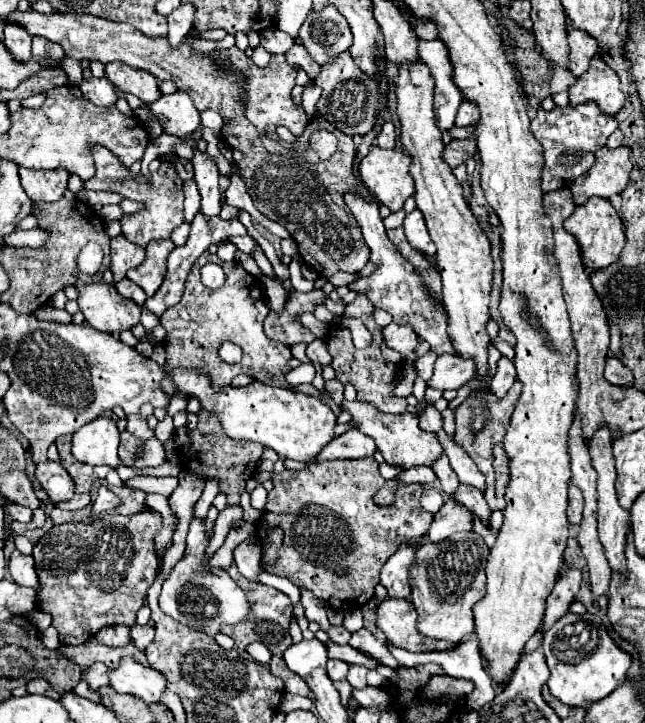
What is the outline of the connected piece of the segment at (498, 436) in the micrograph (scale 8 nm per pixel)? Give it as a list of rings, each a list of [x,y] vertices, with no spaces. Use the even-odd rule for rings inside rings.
[[[515,382],[513,388],[503,398],[497,398],[495,394],[485,390],[483,392],[483,402],[481,402],[481,398],[477,398],[477,392],[473,392],[463,404],[459,404],[455,408],[455,420],[457,420],[455,442],[467,450],[467,454],[473,458],[477,468],[483,472],[485,482],[487,482],[485,500],[487,500],[491,510],[503,510],[505,508],[505,486],[509,482],[509,470],[507,470],[507,454],[503,452],[503,436],[505,436],[505,432],[509,428],[509,418],[513,414],[513,408],[515,408],[517,400],[519,400],[519,382]],[[477,406],[485,408],[489,418],[487,418],[485,426],[479,432],[473,432],[471,418],[477,416]]]

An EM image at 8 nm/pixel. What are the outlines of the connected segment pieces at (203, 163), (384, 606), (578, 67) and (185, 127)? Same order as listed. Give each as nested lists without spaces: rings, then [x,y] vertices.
[[[195,148],[195,156],[193,156],[193,166],[195,166],[195,182],[199,186],[199,194],[201,194],[201,214],[203,216],[213,216],[221,212],[221,192],[219,192],[219,170],[217,164],[209,158],[209,154],[203,154]]]
[[[387,598],[377,608],[377,628],[397,648],[409,652],[433,652],[433,650],[457,648],[457,644],[447,644],[443,640],[423,636],[415,628],[415,624],[417,624],[417,612],[409,600]]]
[[[571,28],[569,30],[569,72],[575,76],[583,76],[587,72],[589,62],[599,52],[599,44],[595,44],[595,38],[589,36],[583,30]]]
[[[177,90],[169,96],[161,96],[149,108],[153,110],[153,114],[157,116],[167,134],[179,138],[191,138],[191,132],[201,126],[199,110],[195,108],[193,100],[187,98],[185,92]]]

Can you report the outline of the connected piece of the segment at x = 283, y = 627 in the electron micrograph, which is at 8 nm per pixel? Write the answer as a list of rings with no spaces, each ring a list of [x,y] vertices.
[[[235,566],[229,568],[229,576],[245,590],[247,594],[247,600],[251,602],[251,616],[241,622],[241,624],[235,624],[235,626],[223,626],[221,632],[231,636],[235,640],[235,646],[237,648],[247,648],[247,644],[251,644],[253,640],[259,640],[263,642],[271,652],[273,652],[273,658],[271,658],[271,674],[275,676],[281,676],[283,682],[285,682],[285,690],[291,692],[291,694],[299,694],[299,696],[307,696],[307,698],[313,698],[313,692],[311,688],[307,688],[307,682],[301,680],[301,676],[295,676],[295,672],[291,672],[285,664],[283,664],[283,652],[293,644],[291,636],[289,636],[289,622],[293,618],[293,604],[291,600],[287,598],[287,594],[271,588],[271,586],[263,586],[263,584],[257,584],[257,582],[251,582],[247,578],[243,578]]]

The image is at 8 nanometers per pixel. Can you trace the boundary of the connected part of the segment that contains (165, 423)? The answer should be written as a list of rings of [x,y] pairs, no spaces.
[[[165,416],[165,420],[161,420],[155,428],[155,436],[161,440],[161,444],[167,444],[167,440],[173,440],[175,436],[175,428],[173,428],[173,420],[171,416]]]

